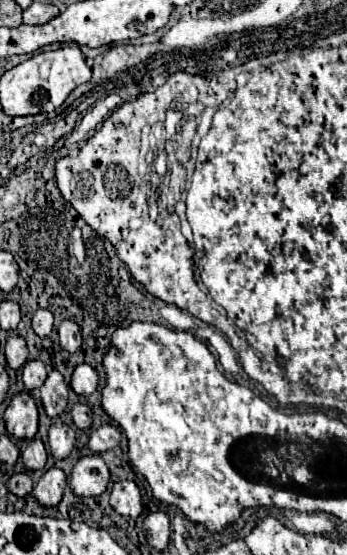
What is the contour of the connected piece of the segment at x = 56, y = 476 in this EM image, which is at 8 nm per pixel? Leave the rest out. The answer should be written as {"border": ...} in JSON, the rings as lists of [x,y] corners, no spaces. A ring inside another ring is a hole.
{"border":[[[53,467],[53,469],[43,473],[43,477],[39,479],[39,483],[33,489],[33,495],[37,497],[37,501],[41,505],[53,507],[53,505],[57,505],[61,501],[65,485],[67,485],[67,477],[65,477],[63,469]]]}

